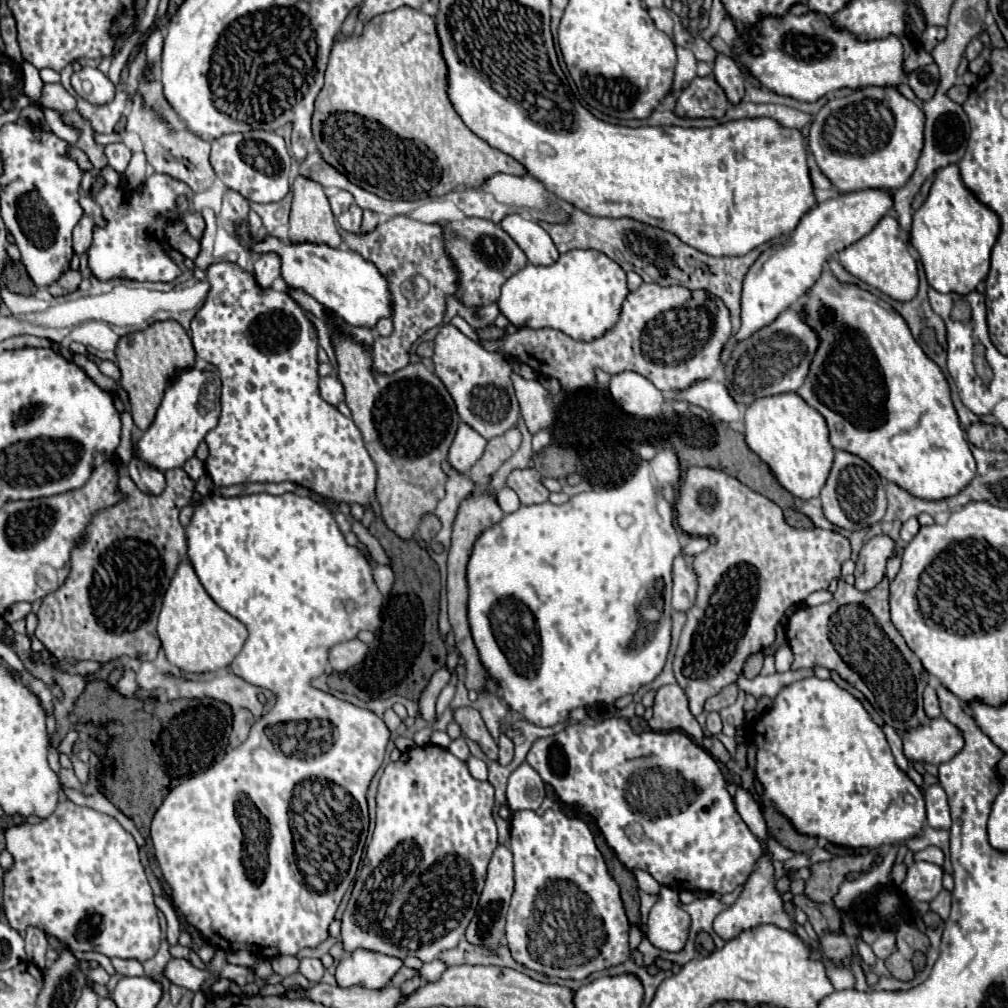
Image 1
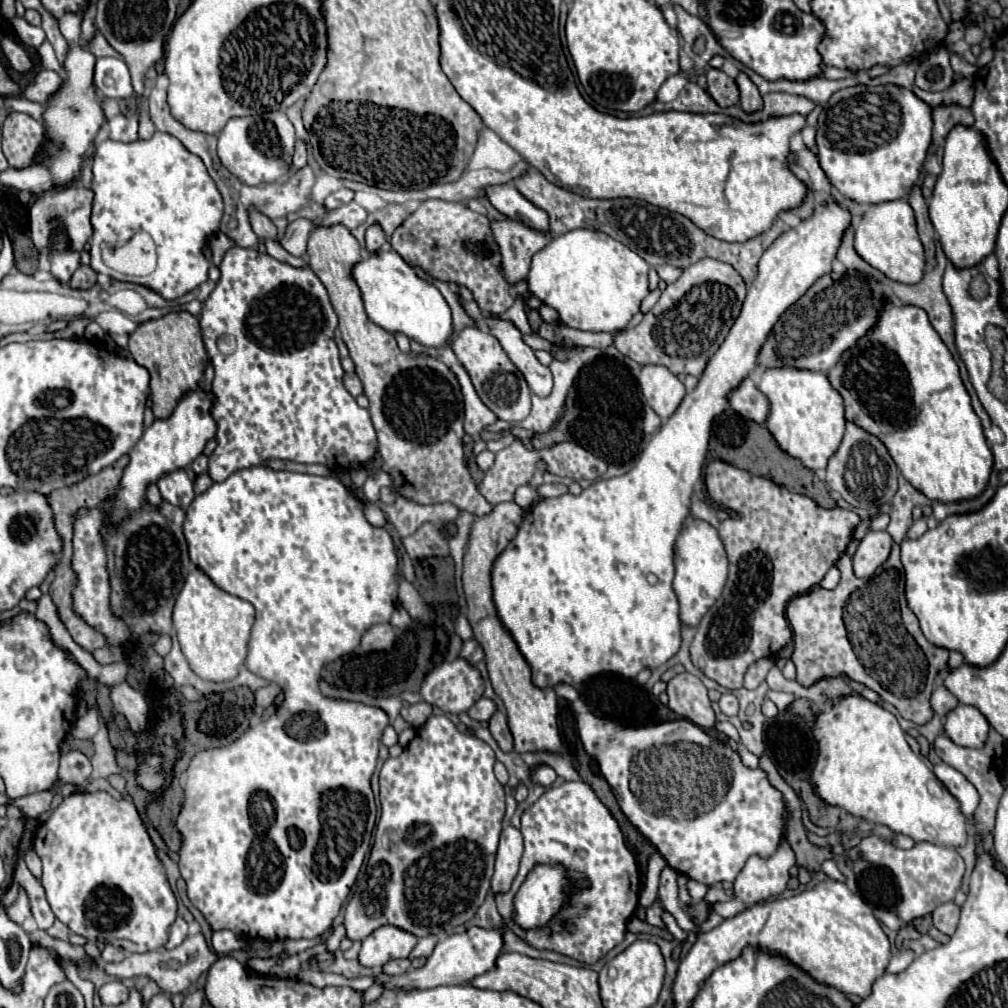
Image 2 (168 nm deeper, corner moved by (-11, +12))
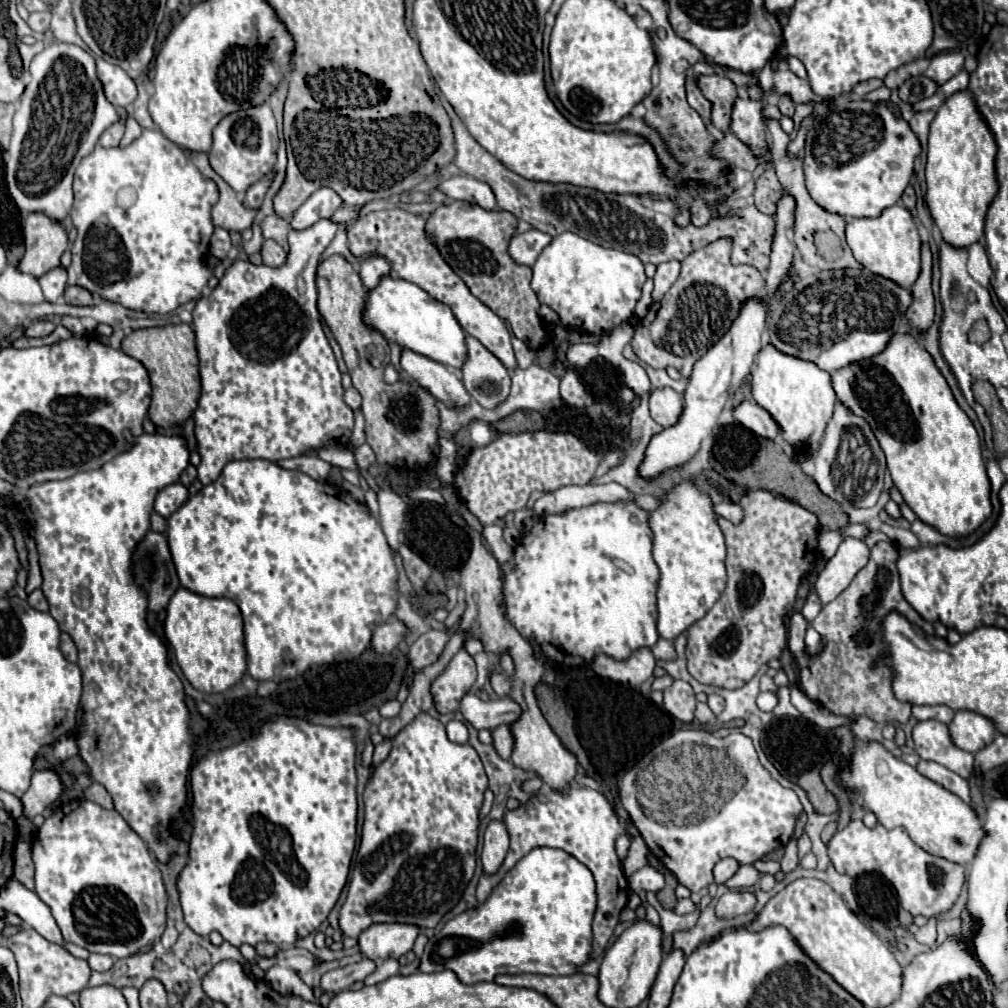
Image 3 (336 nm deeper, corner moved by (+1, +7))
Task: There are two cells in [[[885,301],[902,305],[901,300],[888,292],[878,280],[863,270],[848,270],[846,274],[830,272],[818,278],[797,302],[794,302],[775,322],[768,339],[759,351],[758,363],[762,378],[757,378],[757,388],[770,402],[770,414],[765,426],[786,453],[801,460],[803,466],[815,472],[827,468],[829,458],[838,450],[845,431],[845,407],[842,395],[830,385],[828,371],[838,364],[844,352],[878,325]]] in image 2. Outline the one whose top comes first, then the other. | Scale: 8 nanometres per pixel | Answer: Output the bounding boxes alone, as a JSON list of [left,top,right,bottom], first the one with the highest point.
[[759,270,902,373],[757,368,845,472]]

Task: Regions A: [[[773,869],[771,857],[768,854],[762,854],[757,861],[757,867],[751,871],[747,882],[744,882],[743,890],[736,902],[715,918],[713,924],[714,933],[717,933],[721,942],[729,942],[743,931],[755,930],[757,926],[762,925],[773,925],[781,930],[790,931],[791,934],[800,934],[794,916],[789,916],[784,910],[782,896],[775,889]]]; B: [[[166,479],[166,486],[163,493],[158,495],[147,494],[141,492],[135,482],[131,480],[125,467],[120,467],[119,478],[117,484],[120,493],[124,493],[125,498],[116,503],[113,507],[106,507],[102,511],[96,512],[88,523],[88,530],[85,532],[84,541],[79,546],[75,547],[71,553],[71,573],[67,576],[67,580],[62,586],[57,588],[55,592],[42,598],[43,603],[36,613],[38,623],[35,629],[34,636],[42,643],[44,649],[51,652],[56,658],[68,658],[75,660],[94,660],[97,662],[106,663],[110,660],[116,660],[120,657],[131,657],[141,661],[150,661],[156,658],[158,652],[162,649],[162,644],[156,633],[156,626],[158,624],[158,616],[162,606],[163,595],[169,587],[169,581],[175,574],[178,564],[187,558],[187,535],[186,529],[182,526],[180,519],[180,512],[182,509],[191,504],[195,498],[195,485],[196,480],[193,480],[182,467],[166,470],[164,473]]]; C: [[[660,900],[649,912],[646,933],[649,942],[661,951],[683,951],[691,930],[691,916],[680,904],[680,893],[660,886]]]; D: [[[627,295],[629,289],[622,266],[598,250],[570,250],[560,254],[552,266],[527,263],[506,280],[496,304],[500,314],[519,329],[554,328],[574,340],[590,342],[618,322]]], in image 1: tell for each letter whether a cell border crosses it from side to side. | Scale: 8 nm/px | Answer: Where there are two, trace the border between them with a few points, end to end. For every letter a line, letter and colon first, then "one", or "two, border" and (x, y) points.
A: one
B: one
C: one
D: one

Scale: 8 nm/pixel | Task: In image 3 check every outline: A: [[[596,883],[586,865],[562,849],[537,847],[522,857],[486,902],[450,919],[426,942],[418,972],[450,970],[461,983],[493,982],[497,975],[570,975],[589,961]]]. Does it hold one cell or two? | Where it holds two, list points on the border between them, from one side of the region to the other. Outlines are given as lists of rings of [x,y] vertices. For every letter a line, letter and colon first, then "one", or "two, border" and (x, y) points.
A: one

